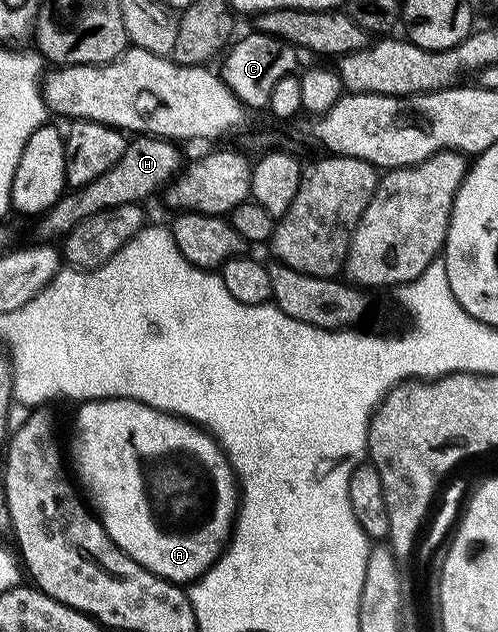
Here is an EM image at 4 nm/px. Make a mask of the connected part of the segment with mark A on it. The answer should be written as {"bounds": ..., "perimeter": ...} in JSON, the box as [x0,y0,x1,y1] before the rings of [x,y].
{"bounds":[67,397,239,583],"perimeter":[[[103,397],[100,401],[82,401],[76,406],[76,409],[77,414],[73,417],[73,434],[69,437],[69,449],[67,445],[67,461],[75,474],[76,484],[83,490],[88,504],[101,520],[101,525],[107,531],[107,535],[111,535],[114,543],[128,557],[135,559],[135,563],[139,563],[147,571],[154,573],[156,577],[174,583],[196,581],[216,563],[219,555],[225,552],[225,547],[233,535],[233,523],[237,520],[239,486],[231,463],[225,458],[221,446],[217,444],[212,435],[194,425],[192,421],[184,421],[174,413],[164,413],[158,409],[153,409],[141,401],[132,401],[130,397]]]}

